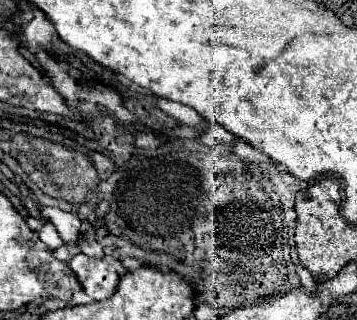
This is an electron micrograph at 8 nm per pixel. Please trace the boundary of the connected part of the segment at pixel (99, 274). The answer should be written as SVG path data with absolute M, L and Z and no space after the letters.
M77 253L71 257L69 267L73 269L83 291L91 299L101 301L113 295L119 281L119 273L115 271L109 259L95 259L85 253Z

